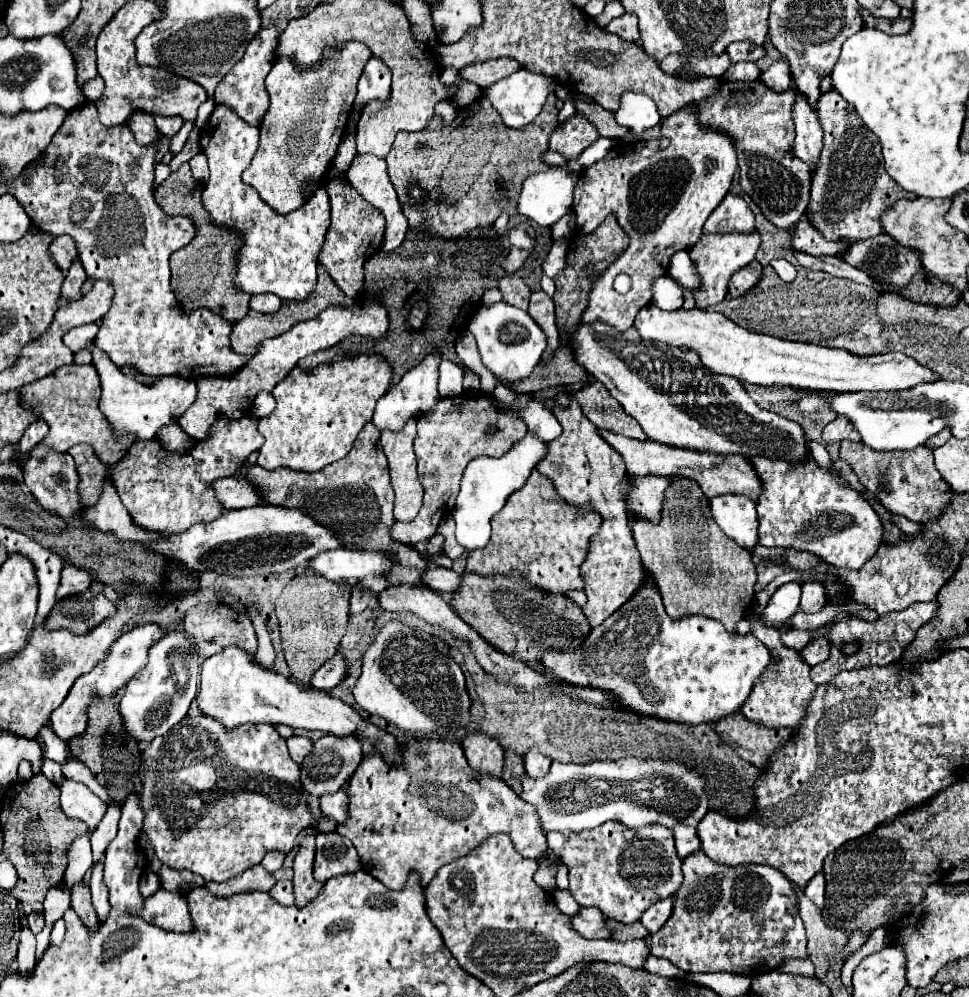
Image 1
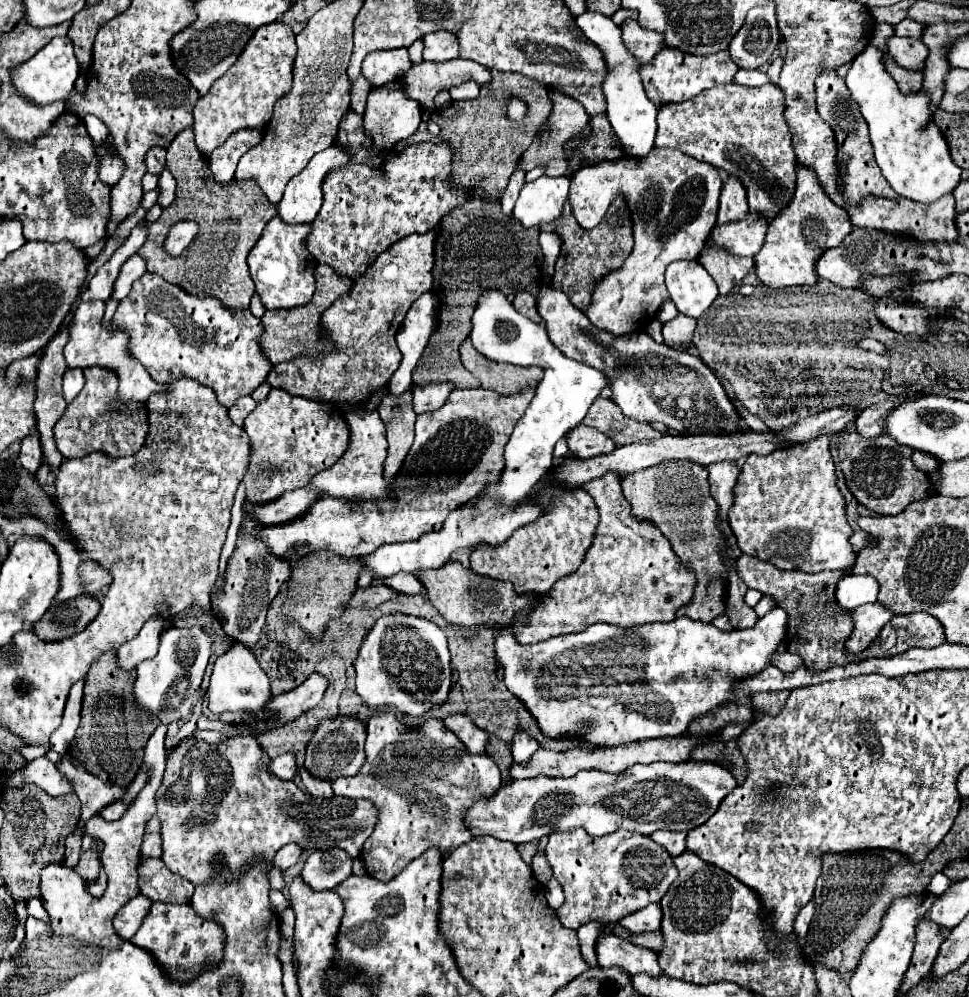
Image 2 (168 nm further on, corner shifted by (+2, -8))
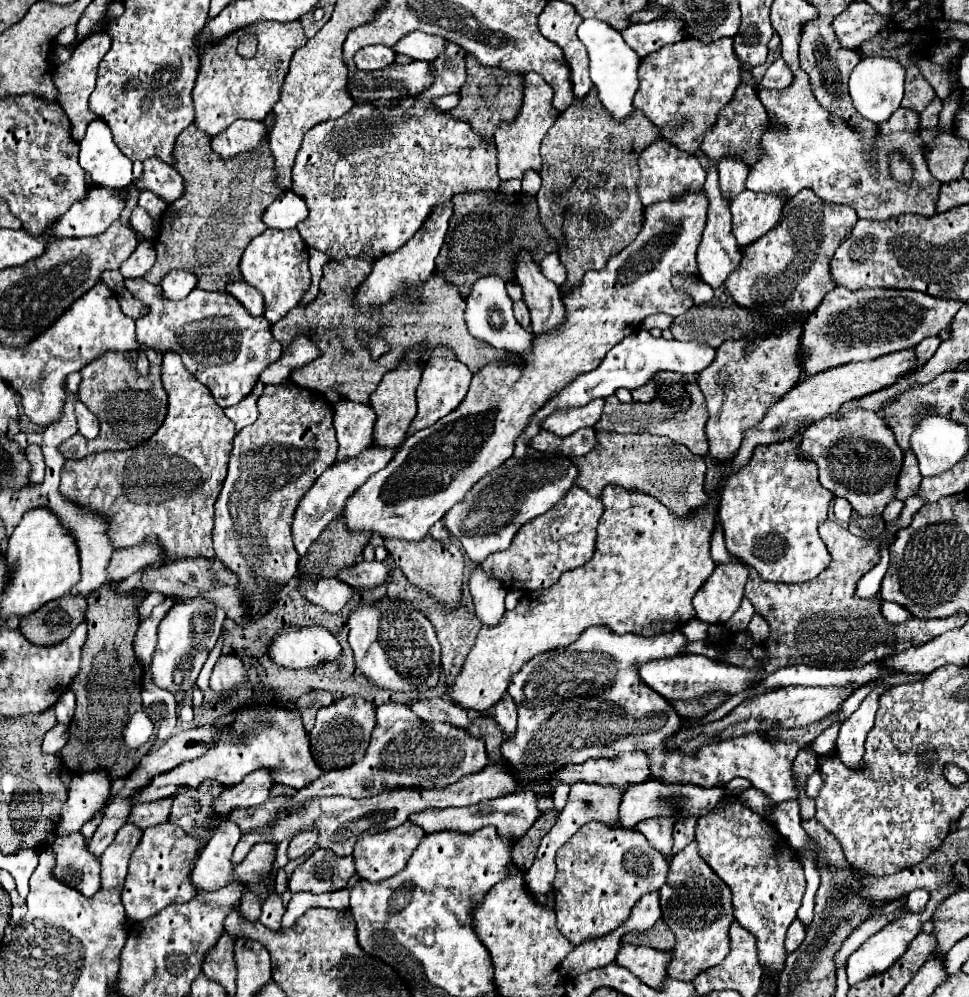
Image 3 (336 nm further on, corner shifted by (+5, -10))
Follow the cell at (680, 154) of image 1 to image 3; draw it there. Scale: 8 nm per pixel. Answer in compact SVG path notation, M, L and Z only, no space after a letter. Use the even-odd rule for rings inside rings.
M704 188L688 192L684 196L672 200L660 200L644 210L644 224L638 232L636 240L626 246L620 254L616 254L604 270L590 270L584 274L582 284L568 296L564 296L566 306L566 322L560 330L552 330L546 336L536 336L536 348L532 356L522 356L524 368L520 370L512 362L494 362L488 368L474 374L470 390L460 406L446 414L436 424L416 430L406 438L400 452L388 462L386 468L370 476L344 504L342 512L336 520L342 520L350 532L368 532L378 534L380 538L398 538L408 542L424 540L430 526L436 524L452 506L464 500L466 492L488 472L496 470L512 456L512 440L524 430L528 424L528 416L542 408L546 400L550 400L560 388L564 388L578 374L594 370L608 350L612 350L620 340L640 330L640 324L650 314L670 314L682 316L692 308L692 300L682 292L672 290L670 276L676 272L698 272L696 268L696 248L702 240L704 224L708 212L708 198Z

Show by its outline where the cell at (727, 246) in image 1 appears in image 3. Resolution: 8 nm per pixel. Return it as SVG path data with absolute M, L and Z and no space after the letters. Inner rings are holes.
M742 192L732 204L732 234L740 248L762 238L780 220L784 200L772 194Z

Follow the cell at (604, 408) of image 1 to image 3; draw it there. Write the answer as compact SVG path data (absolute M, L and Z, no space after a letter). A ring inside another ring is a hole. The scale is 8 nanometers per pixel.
M696 384L688 386L690 398L692 398L692 408L690 410L682 410L678 414L674 414L666 404L660 402L632 402L632 404L624 404L620 402L616 396L604 398L604 412L600 416L600 420L596 422L596 430L606 430L606 432L618 432L618 434L658 434L658 436L666 436L670 440L674 440L676 444L686 446L690 452L694 454L702 454L706 456L708 452L708 440L706 440L706 420L708 420L708 412L706 412L706 400L704 394L700 392L700 388Z

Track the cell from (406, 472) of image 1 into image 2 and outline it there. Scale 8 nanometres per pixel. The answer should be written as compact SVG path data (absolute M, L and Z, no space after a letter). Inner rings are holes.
M411 390L403 392L401 396L387 392L381 398L381 404L377 408L379 416L385 422L387 442L389 442L389 454L385 460L387 486L393 486L395 474L399 472L399 466L403 464L403 458L407 456L407 452L413 444L413 424L415 424L417 414L413 410L411 400L413 400Z

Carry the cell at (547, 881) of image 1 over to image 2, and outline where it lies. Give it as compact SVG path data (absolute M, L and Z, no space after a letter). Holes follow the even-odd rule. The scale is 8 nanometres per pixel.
M546 835L539 840L539 850L537 850L537 854L535 854L535 858L533 858L533 866L531 866L531 868L533 868L533 874L537 876L537 880L539 880L541 884L545 884L545 882L553 876L553 872L551 872L551 868L549 868L549 862L547 862L547 858L543 856L548 838L549 835Z

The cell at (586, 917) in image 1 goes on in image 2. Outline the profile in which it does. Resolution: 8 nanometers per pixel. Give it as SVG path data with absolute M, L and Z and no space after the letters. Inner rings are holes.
M603 934L597 942L597 960L601 968L623 968L629 974L647 972L651 976L659 976L659 964L657 964L657 952L649 948L635 946L623 938L617 938L615 934Z

